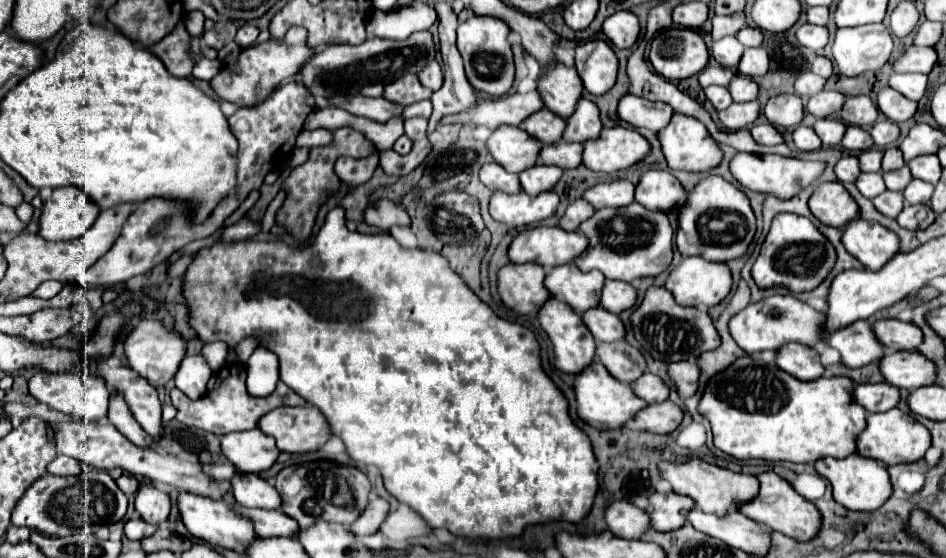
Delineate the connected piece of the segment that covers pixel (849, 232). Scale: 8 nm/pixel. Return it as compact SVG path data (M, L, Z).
M854 219L844 227L844 247L854 255L866 269L880 269L892 255L900 251L900 237L888 231L880 223Z

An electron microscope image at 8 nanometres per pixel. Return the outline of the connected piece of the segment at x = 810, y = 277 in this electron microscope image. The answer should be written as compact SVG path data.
M780 213L772 221L770 233L752 267L752 277L762 289L780 285L792 293L802 293L816 289L828 277L834 263L836 251L832 243L814 227L810 219L792 213Z

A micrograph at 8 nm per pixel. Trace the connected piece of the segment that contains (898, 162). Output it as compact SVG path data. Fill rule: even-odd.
M888 147L884 151L884 159L882 159L882 171L888 173L888 171L896 171L904 165L904 159L902 159L902 151L898 147Z

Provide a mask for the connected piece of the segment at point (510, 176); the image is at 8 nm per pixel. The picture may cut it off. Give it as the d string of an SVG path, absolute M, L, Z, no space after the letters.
M486 163L482 169L480 169L480 181L492 189L492 191L504 191L504 193L518 193L522 187L520 187L520 181L518 181L518 175L514 173L508 173L504 167L500 167L498 163Z

